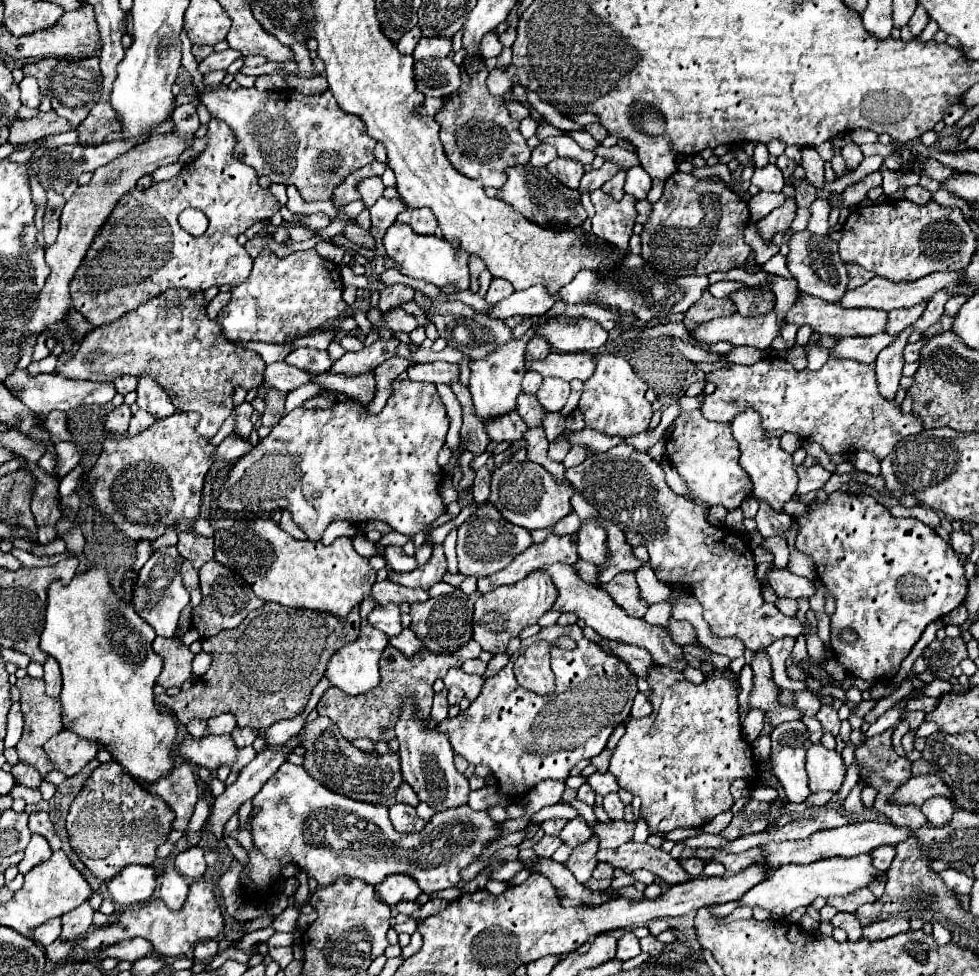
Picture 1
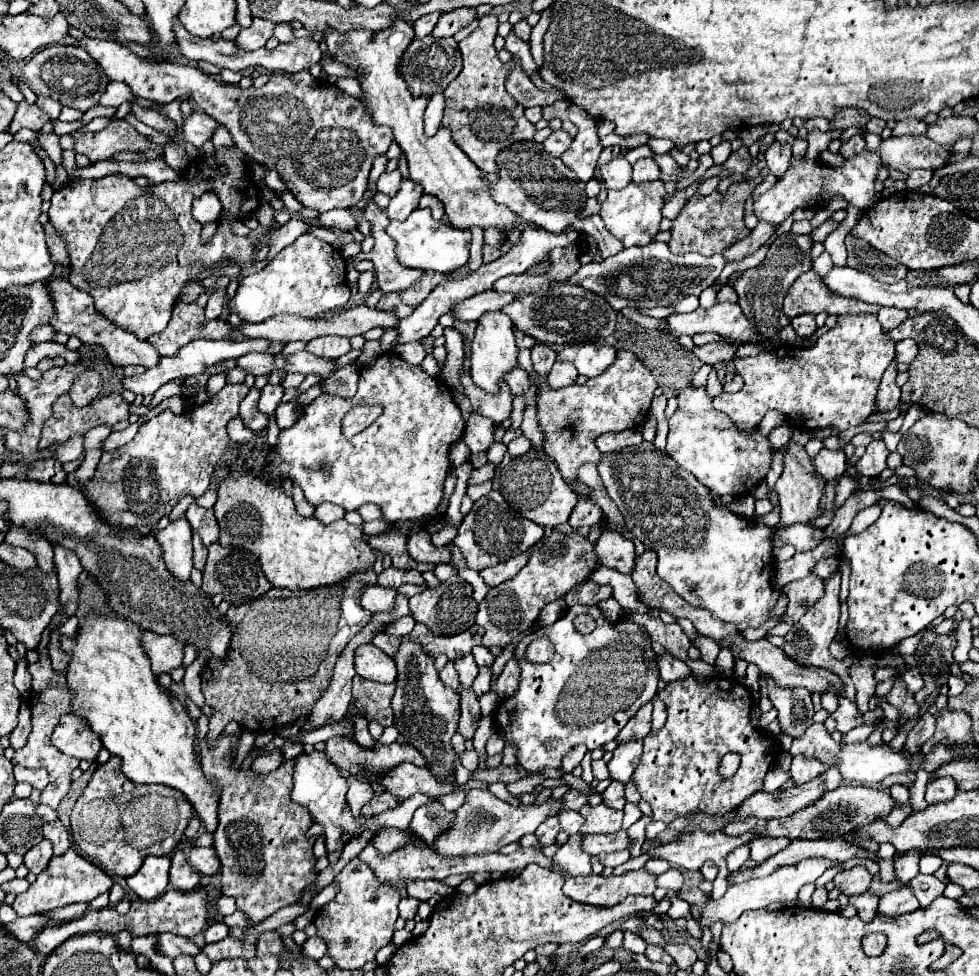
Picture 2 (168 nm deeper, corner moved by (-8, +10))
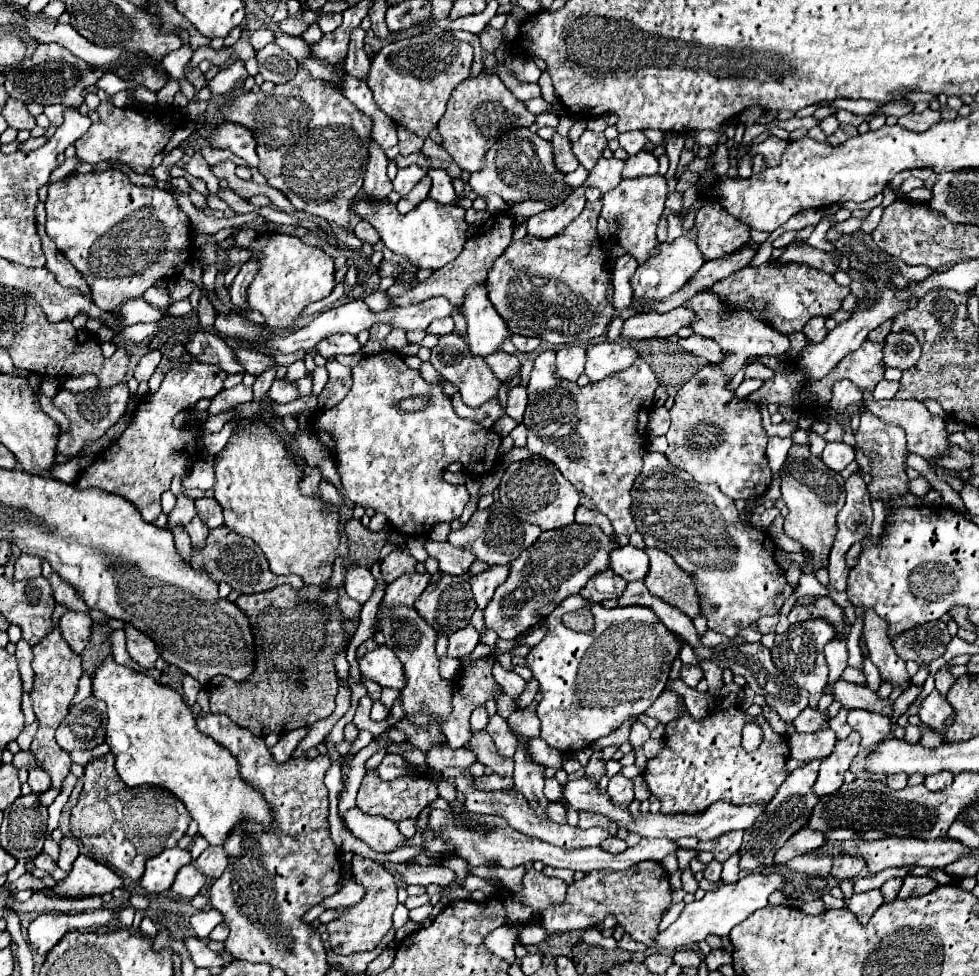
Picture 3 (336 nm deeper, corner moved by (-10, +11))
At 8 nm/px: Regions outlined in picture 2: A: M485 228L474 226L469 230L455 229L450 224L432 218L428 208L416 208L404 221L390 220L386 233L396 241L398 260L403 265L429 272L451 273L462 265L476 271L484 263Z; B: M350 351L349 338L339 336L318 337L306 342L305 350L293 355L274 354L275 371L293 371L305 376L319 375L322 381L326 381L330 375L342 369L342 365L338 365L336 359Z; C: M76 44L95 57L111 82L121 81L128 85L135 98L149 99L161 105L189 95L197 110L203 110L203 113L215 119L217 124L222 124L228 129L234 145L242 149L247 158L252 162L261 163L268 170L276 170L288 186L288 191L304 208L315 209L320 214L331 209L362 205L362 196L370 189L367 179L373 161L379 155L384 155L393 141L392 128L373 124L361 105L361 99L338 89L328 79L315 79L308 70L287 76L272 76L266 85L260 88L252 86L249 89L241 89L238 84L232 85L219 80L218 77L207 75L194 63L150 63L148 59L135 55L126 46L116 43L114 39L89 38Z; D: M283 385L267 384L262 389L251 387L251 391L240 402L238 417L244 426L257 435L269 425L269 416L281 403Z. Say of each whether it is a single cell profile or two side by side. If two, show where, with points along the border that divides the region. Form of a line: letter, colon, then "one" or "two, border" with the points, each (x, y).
A: two, border (469, 229), (470, 241), (466, 264)
B: two, border (304, 350), (318, 356), (335, 359)
C: one
D: two, border (259, 390), (259, 397), (255, 406), (260, 412), (268, 416)

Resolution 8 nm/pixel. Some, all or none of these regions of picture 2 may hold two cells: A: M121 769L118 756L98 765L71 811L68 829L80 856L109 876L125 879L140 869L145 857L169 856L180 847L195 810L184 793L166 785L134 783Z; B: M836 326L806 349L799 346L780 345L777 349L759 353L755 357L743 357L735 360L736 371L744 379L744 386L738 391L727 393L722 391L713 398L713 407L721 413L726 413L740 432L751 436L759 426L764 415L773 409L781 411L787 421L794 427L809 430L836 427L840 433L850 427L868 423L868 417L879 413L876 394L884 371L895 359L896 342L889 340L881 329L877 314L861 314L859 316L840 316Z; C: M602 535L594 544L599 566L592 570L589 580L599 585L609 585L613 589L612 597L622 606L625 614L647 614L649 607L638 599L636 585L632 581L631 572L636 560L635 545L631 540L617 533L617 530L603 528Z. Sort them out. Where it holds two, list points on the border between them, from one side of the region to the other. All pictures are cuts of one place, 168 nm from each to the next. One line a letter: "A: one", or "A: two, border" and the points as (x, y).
A: one
B: one
C: two, border (599, 565), (603, 564), (619, 572), (630, 574)

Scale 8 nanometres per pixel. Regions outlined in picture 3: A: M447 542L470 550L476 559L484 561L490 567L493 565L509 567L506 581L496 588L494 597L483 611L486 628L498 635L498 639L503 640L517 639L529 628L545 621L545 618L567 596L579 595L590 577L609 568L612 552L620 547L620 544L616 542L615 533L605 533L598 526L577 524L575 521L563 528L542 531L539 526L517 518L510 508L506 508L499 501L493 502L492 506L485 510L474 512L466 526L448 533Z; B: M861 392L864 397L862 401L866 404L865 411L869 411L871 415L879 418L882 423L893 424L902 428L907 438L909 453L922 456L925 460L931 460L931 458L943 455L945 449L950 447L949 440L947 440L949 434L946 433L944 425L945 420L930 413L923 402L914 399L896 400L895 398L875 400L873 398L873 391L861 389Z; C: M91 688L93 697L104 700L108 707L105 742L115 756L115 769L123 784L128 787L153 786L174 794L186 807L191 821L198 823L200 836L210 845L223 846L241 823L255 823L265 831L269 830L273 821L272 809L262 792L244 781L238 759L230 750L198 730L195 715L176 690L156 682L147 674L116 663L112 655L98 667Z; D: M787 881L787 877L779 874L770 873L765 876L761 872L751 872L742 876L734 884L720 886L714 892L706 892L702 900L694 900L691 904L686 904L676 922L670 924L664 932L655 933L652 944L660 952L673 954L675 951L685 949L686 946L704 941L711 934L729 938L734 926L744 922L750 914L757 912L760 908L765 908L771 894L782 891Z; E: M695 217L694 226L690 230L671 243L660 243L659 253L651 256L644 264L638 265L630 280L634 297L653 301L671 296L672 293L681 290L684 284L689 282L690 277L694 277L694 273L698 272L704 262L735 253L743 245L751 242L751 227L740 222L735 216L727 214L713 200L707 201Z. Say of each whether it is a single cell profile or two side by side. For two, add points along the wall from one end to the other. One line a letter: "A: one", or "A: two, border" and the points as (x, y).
A: two, border (543, 531), (530, 545), (506, 564)
B: one
C: one
D: one
E: two, border (692, 227), (696, 230), (697, 248), (706, 261)

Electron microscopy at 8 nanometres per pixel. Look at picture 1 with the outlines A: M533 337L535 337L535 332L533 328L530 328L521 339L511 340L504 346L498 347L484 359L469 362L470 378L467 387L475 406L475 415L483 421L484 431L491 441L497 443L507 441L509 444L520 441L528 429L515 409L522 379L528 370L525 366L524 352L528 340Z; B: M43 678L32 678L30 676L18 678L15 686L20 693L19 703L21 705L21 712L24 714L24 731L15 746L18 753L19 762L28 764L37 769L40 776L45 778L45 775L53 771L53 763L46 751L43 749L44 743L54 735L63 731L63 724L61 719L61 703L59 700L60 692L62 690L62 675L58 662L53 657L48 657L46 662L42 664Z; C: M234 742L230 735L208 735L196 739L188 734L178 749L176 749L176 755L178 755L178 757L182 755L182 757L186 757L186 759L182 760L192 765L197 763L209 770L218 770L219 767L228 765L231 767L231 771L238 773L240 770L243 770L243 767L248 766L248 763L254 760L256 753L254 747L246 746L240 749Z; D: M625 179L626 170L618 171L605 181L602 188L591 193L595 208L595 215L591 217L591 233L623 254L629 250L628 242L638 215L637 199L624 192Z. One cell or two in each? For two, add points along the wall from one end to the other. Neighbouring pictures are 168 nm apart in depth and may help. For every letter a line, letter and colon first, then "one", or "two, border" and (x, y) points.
A: two, border (514, 410), (509, 410), (497, 417), (491, 417), (483, 421)
B: two, border (43, 678), (44, 690), (50, 696), (58, 699)
C: one
D: two, border (601, 190), (616, 200), (619, 200), (625, 194)

